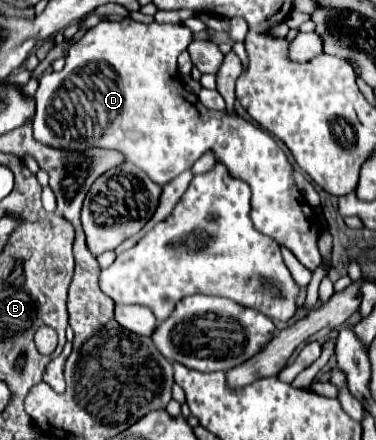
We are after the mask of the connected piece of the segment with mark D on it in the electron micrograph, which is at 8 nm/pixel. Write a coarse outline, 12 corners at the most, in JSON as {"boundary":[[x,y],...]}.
{"boundary":[[98,23],[40,77],[34,139],[166,185],[212,149],[314,273],[320,217],[270,133],[200,111],[186,25]]}

